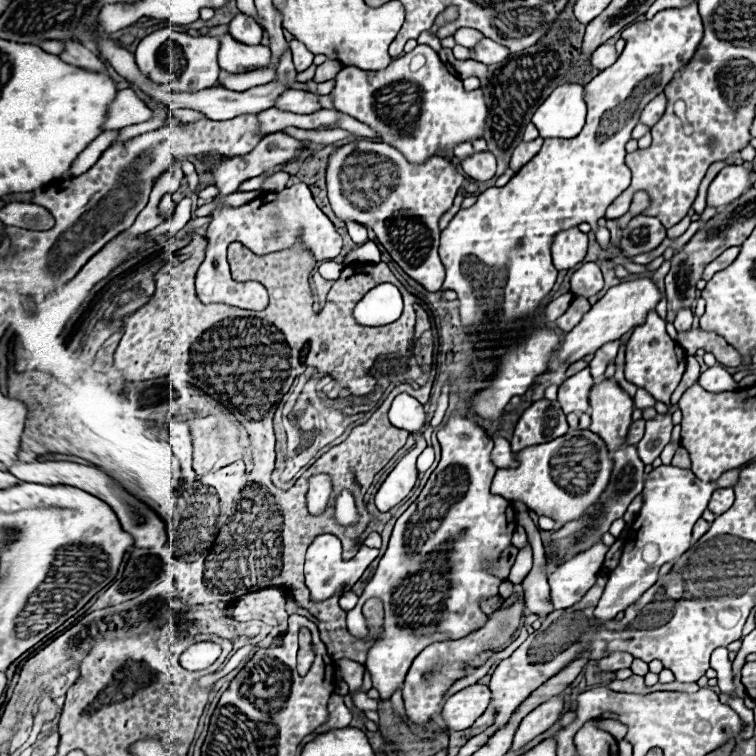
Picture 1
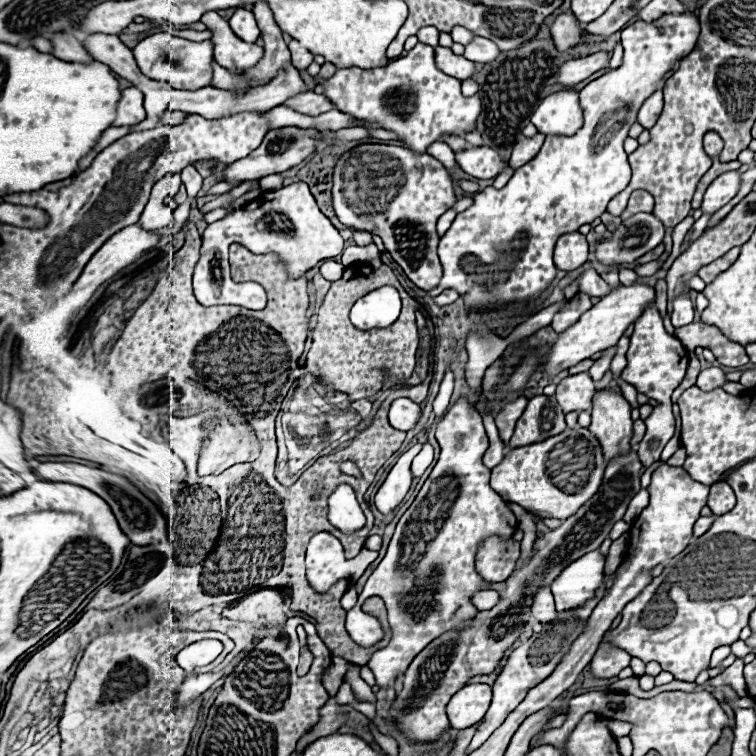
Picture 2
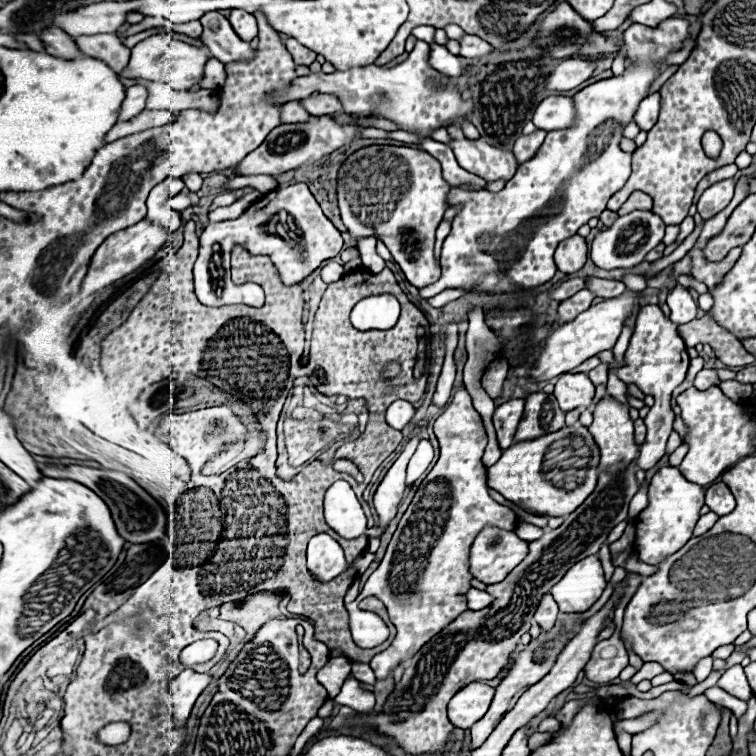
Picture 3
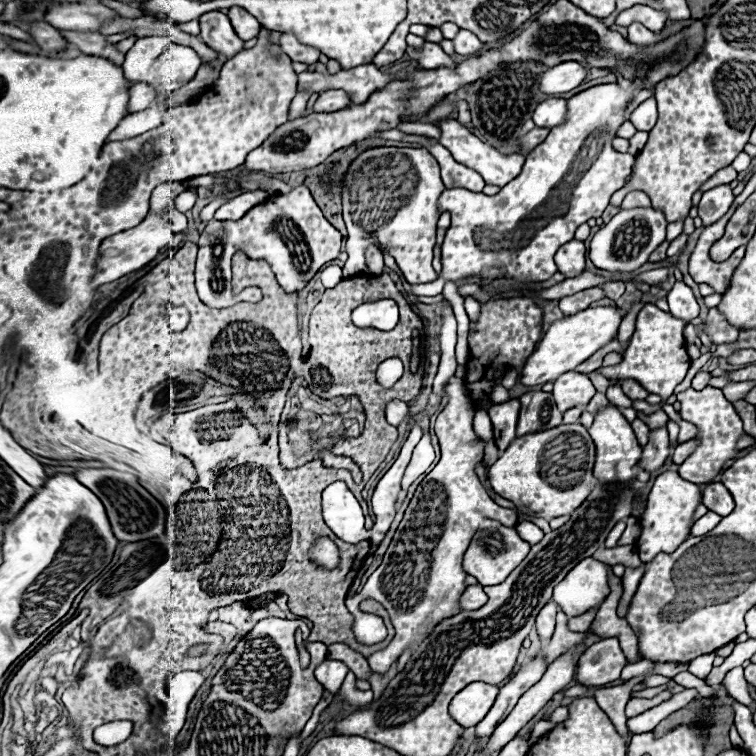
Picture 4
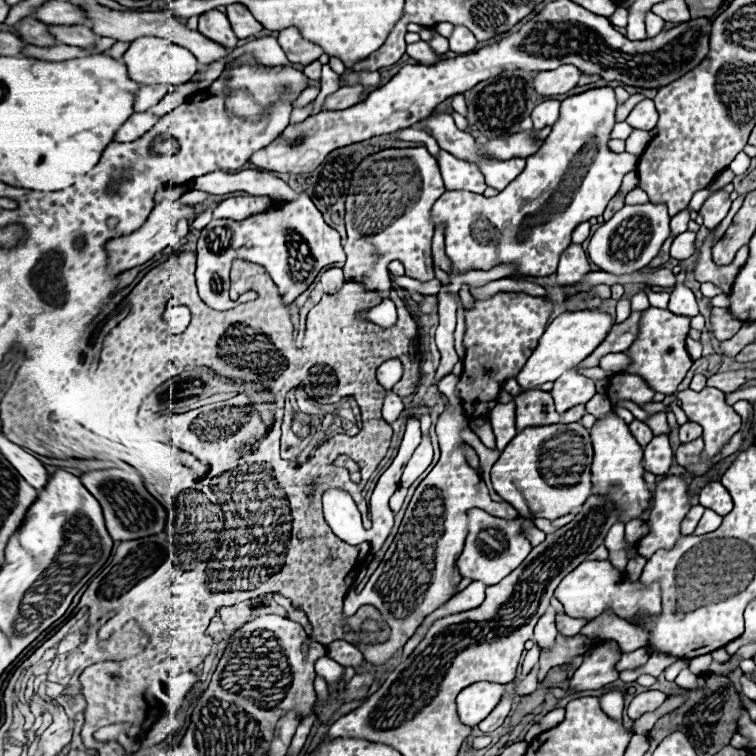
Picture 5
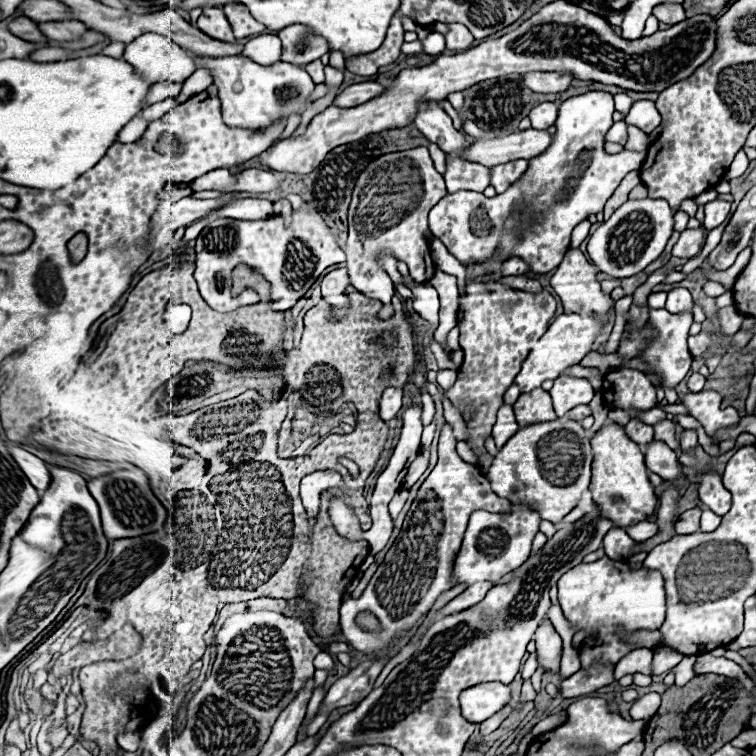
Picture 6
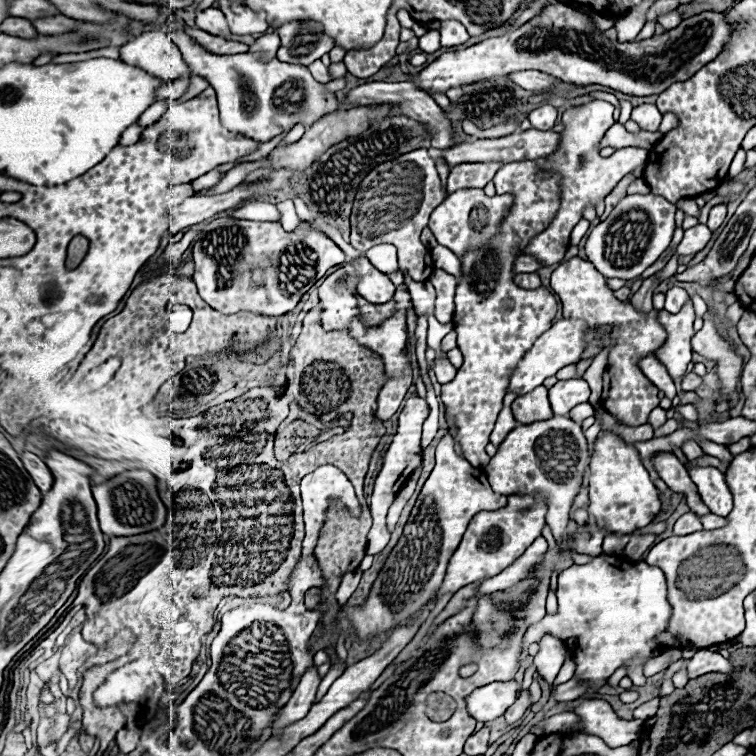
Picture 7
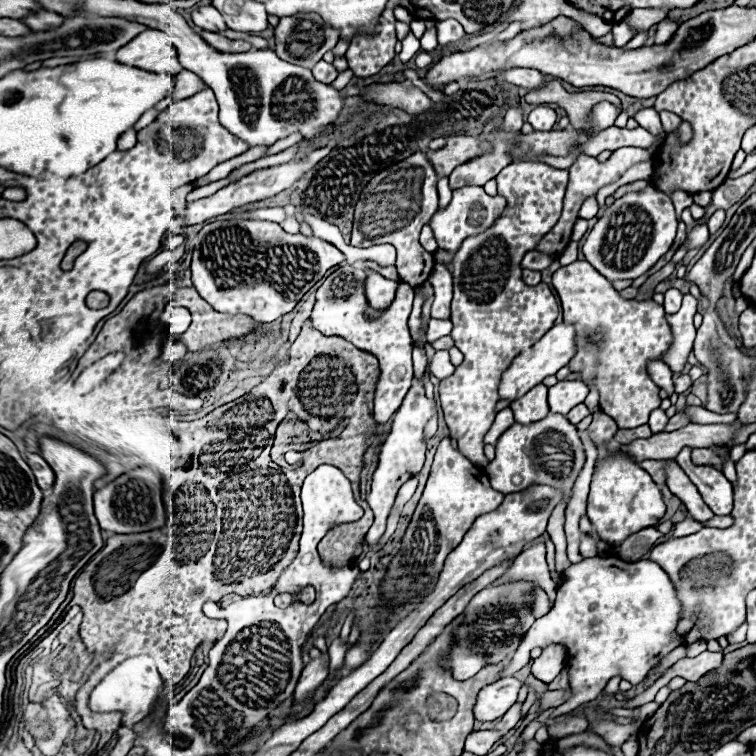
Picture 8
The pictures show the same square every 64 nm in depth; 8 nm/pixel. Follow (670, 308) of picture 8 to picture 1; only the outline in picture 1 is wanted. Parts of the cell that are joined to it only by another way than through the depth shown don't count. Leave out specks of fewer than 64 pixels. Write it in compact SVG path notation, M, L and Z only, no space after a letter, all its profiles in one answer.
M680 308L680 310L676 312L674 326L676 326L678 332L690 330L690 326L692 326L692 310L690 310L690 308Z

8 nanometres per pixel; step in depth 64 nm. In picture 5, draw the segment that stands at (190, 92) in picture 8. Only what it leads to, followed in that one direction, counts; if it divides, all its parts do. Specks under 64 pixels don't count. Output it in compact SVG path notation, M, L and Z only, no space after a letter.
M154 84L154 86L142 86L136 94L136 102L134 102L134 110L136 112L146 112L148 108L152 108L154 104L158 104L166 94L174 92L176 88L170 88L170 84Z

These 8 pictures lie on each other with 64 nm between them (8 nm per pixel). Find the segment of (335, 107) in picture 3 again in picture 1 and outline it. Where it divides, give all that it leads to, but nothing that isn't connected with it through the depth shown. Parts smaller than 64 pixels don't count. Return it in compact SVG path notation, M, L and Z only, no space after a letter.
M288 90L288 92L284 92L276 100L274 108L288 110L288 112L294 112L294 114L312 114L312 112L322 110L322 106L318 102L318 96L314 92L306 92L306 90Z

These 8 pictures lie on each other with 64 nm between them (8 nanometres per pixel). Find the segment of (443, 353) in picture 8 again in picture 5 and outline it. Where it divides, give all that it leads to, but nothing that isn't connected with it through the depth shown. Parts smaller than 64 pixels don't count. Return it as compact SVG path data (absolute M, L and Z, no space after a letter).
M448 374L448 376L444 376L438 382L438 390L448 396L450 404L454 406L454 412L442 412L442 416L440 416L440 420L436 424L436 432L438 432L438 440L440 440L440 460L432 468L432 472L420 482L420 486L416 488L416 492L412 496L412 502L410 502L410 506L406 510L406 516L402 520L402 526L400 526L398 536L396 536L396 550L394 550L394 554L392 556L384 556L384 560L380 562L378 570L370 576L366 588L360 594L354 594L354 596L348 594L346 600L344 600L344 616L356 614L356 610L360 606L374 606L376 610L380 610L380 614L384 616L386 624L390 626L390 638L384 644L372 644L372 646L370 644L362 644L362 646L358 646L358 650L364 654L364 658L372 666L382 666L388 658L392 658L392 654L398 648L402 648L406 644L406 640L416 632L416 628L422 624L424 616L428 616L430 612L434 612L438 606L442 606L444 602L448 602L454 596L454 588L462 580L462 576L458 574L458 568L456 568L456 560L458 560L458 556L460 556L460 552L464 548L464 540L466 540L466 534L468 534L468 516L466 516L466 512L470 508L480 508L480 510L486 510L492 516L506 518L506 520L512 520L512 518L518 516L518 512L510 504L494 502L490 498L486 482L478 476L478 472L474 468L468 466L468 462L464 458L464 452L462 452L462 444L464 442L460 438L460 428L468 424L468 418L464 416L464 410L460 406L458 396L454 394L456 384L458 384L458 376L456 374Z

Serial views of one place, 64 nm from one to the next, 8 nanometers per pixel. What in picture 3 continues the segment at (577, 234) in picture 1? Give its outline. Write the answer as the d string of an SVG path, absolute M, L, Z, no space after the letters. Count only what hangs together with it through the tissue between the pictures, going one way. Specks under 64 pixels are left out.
M572 236L564 242L560 242L560 246L556 248L554 260L556 260L556 266L558 266L560 272L574 274L584 266L586 254L588 254L588 248L586 248L584 238L582 236Z

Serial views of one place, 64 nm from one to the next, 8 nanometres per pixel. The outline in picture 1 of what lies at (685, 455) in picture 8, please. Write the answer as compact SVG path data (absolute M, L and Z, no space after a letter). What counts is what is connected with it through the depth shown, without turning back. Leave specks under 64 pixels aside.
M716 488L712 494L712 500L708 504L708 510L716 516L726 512L734 504L734 490L732 488Z

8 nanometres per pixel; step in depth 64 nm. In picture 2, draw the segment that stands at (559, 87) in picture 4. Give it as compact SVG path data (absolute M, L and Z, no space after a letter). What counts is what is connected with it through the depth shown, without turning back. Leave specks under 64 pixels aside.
M600 50L592 56L586 56L586 58L570 60L566 64L562 64L562 68L558 70L558 84L572 88L578 82L586 80L590 74L594 74L596 70L604 68L606 62L608 62L608 52L604 52L604 50Z

